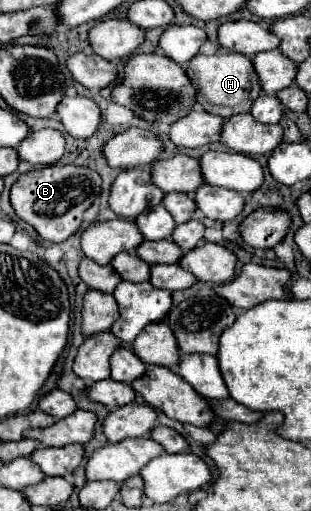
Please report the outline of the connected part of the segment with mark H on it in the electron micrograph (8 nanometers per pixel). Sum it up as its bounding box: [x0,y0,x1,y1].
[186,53,260,119]

